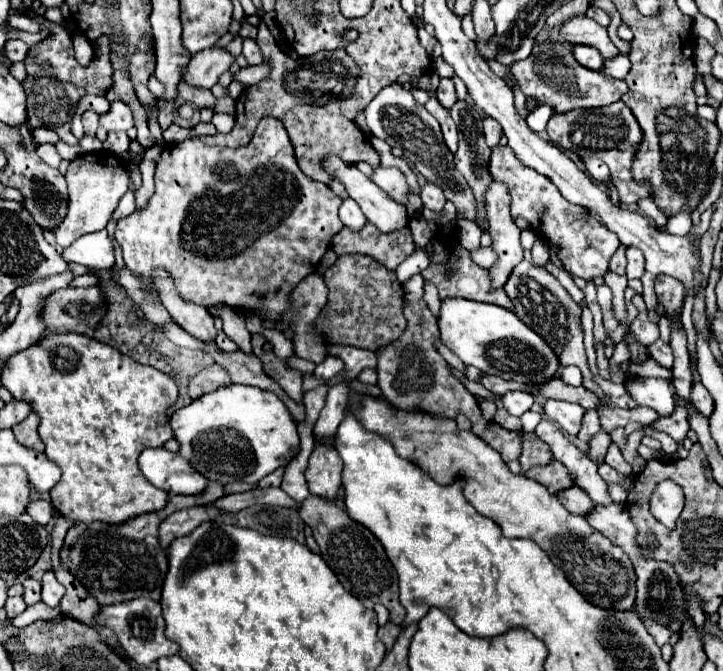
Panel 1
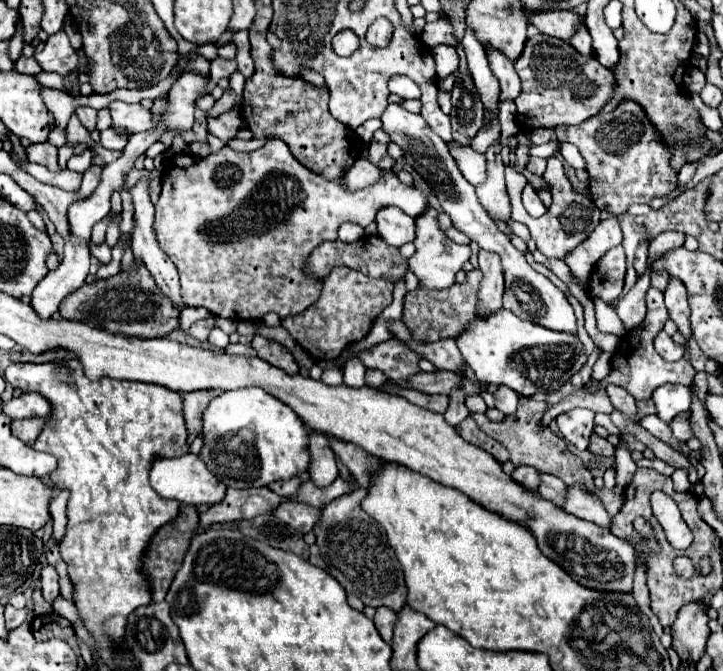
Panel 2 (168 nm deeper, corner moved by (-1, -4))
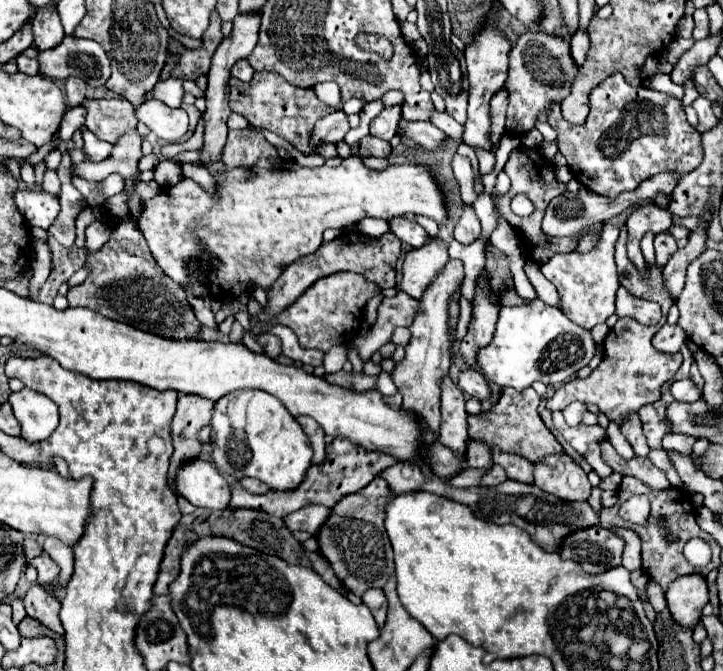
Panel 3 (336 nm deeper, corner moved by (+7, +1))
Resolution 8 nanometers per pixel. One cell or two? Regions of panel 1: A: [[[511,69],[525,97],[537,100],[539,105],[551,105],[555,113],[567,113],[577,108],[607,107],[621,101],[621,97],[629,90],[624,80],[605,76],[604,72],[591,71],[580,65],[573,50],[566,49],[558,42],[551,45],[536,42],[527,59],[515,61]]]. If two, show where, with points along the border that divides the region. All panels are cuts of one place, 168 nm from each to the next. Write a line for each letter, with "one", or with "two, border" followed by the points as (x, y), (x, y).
A: one

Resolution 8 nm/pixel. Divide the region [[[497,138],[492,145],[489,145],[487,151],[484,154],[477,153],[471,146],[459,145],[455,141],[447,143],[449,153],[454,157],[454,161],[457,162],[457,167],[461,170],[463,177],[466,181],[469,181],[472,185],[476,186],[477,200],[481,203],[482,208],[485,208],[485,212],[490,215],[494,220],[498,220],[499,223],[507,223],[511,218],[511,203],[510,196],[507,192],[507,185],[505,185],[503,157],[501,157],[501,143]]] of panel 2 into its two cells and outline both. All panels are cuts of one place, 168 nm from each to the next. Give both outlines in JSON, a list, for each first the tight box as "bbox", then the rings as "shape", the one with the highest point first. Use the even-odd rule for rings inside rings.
[{"bbox":[476,138,511,223],"shape":[[[497,138],[485,151],[486,179],[476,186],[477,200],[485,212],[499,223],[507,223],[511,218],[510,196],[505,185],[503,157],[501,157],[501,143]]]},{"bbox":[447,141,486,186],"shape":[[[455,141],[447,143],[449,153],[457,162],[463,177],[474,186],[479,186],[486,179],[485,154],[477,153],[471,146],[459,145]]]}]

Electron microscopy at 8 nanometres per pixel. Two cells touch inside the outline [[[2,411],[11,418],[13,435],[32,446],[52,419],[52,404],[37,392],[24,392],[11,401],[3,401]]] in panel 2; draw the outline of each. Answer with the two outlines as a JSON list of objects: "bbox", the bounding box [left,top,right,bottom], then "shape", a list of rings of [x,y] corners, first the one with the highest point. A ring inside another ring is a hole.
[{"bbox":[1,391,52,425],"shape":[[[23,391],[19,397],[3,401],[1,408],[11,420],[40,417],[46,425],[52,419],[52,404],[37,392]]]},{"bbox":[10,417,45,446],"shape":[[[40,417],[25,418],[21,420],[12,420],[10,429],[12,429],[13,435],[32,446],[35,444],[35,440],[41,434],[45,424]]]}]

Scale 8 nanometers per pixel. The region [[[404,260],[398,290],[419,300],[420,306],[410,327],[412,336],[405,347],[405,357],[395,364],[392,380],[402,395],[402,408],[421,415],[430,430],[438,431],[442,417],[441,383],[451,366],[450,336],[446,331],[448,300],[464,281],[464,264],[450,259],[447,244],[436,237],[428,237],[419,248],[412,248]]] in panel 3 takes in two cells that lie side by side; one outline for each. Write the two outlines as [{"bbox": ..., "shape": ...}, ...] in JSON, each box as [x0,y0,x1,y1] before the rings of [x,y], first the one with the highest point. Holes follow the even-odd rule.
[{"bbox":[398,237,449,300],"shape":[[[428,237],[419,248],[412,248],[405,256],[398,290],[420,300],[429,283],[449,262],[447,244],[436,237]]]},{"bbox":[392,259,464,431],"shape":[[[449,259],[441,273],[429,283],[410,327],[411,341],[405,347],[405,357],[395,364],[392,375],[397,391],[402,395],[402,408],[410,410],[425,419],[430,430],[438,431],[441,421],[441,383],[449,373],[450,336],[446,331],[448,323],[448,300],[464,281],[464,264],[458,259]]]}]

